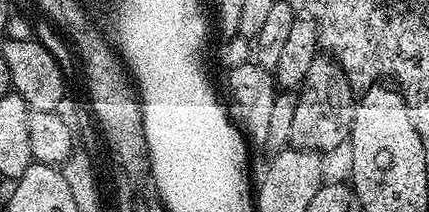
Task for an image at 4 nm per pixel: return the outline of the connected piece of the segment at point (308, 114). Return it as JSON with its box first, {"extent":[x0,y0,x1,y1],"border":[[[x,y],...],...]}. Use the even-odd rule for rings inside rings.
{"extent":[290,54,357,153],"border":[[[317,54],[306,70],[306,78],[298,92],[298,106],[294,106],[294,126],[290,137],[291,147],[304,152],[326,153],[351,137],[352,119],[357,97],[352,96],[353,81],[348,79],[344,69],[331,58]]]}

